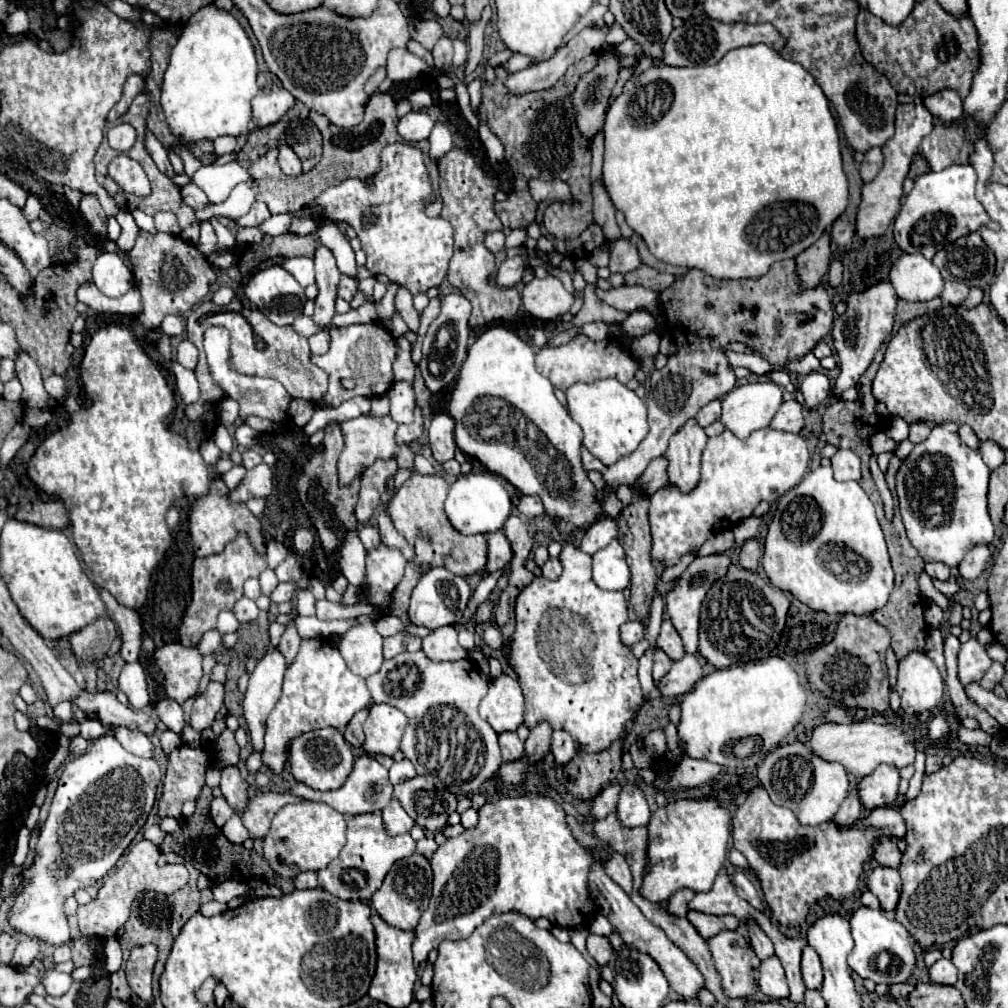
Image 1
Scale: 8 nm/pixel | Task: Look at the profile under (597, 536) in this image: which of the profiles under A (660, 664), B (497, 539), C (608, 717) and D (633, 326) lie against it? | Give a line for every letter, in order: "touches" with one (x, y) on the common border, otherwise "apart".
A: apart
B: apart
C: touches (583, 550)
D: apart

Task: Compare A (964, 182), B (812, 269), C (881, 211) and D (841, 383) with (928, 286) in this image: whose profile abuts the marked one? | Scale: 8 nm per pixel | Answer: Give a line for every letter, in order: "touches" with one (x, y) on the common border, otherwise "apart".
A: touches (920, 253)
B: apart
C: apart
D: touches (894, 288)

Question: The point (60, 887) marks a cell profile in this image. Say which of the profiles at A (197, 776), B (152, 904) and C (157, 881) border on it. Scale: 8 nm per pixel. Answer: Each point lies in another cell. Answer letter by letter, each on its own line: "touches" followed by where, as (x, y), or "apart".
A: touches (158, 789)
B: apart
C: touches (116, 862)

